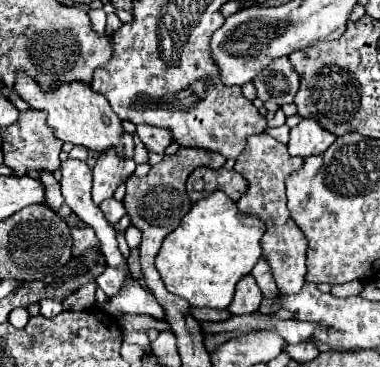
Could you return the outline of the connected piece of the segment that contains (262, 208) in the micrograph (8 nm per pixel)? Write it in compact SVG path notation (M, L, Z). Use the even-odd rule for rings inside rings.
M255 134L247 138L247 146L237 158L235 172L239 172L247 182L247 192L237 200L237 210L245 216L261 216L267 226L267 232L261 238L263 258L271 266L271 274L279 286L281 294L299 292L305 284L305 254L307 254L307 240L297 224L291 220L287 210L287 196L285 196L285 178L297 172L303 166L301 156L291 156L287 146L277 142L275 138L263 134Z

